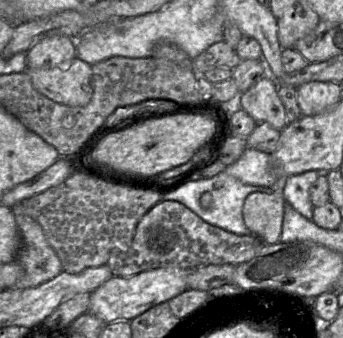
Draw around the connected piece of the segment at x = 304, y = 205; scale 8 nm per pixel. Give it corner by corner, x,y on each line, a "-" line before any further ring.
310,170
301,174
290,175
287,178
284,187
284,199
308,220
312,220
314,210
314,206
310,200
310,187
321,174
327,173

